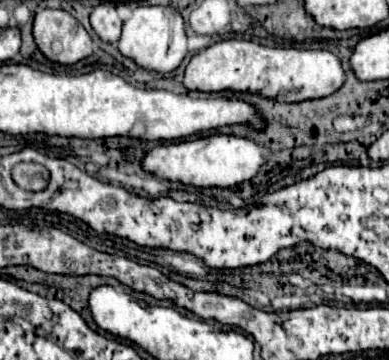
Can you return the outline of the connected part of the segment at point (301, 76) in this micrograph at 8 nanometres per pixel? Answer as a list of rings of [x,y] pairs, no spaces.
[[[225,39],[193,55],[185,69],[183,85],[187,89],[205,93],[247,91],[283,103],[297,103],[305,99],[327,97],[335,93],[343,81],[345,73],[341,61],[331,51],[303,51],[293,47],[277,49],[243,39]]]

